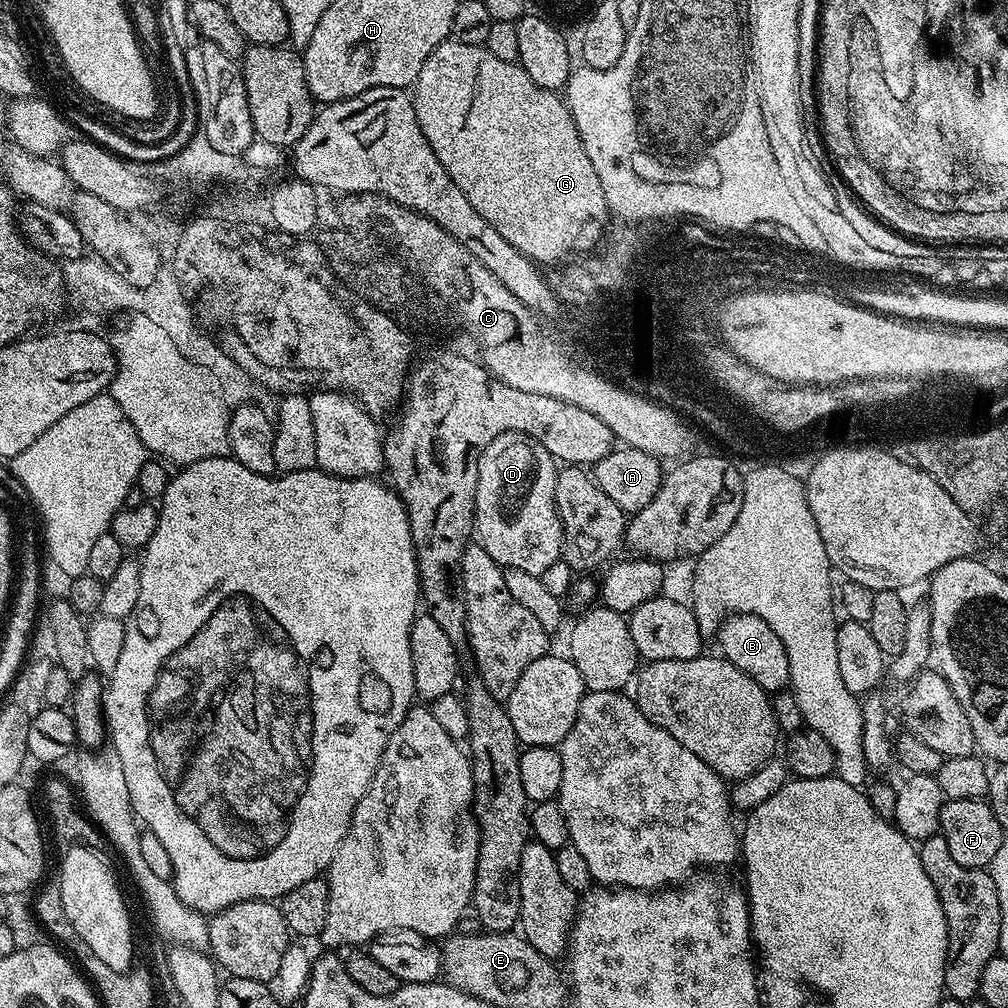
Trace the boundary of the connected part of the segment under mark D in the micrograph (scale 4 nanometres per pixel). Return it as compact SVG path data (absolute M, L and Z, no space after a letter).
M524 432L498 434L480 456L476 487L475 535L501 568L526 570L540 576L561 563L564 550L562 522L554 502L557 461Z

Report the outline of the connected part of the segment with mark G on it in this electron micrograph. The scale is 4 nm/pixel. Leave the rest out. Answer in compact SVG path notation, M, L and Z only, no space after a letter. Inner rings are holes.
M449 38L442 41L433 52L425 55L416 72L416 83L411 97L416 111L416 121L418 126L422 126L422 134L426 134L426 142L430 142L430 150L434 150L438 162L442 162L446 174L450 174L454 186L458 186L458 190L462 190L462 194L466 194L470 206L474 206L474 210L478 210L478 214L482 214L482 218L486 218L486 222L490 222L490 226L494 226L494 230L498 230L498 234L502 234L502 238L506 238L506 242L510 242L510 246L514 246L522 255L537 265L556 266L583 253L585 251L583 248L601 243L606 232L606 225L610 220L610 211L606 202L606 194L602 190L602 182L594 171L592 156L586 154L583 135L577 130L573 115L568 111L567 103L561 97L559 100L556 92L538 86L538 82L534 82L534 78L530 78L530 74L526 74L526 70L520 67L519 63L507 64L502 62L502 58L494 58L494 54L490 54L490 50L483 44L466 46L466 42L458 42Z

